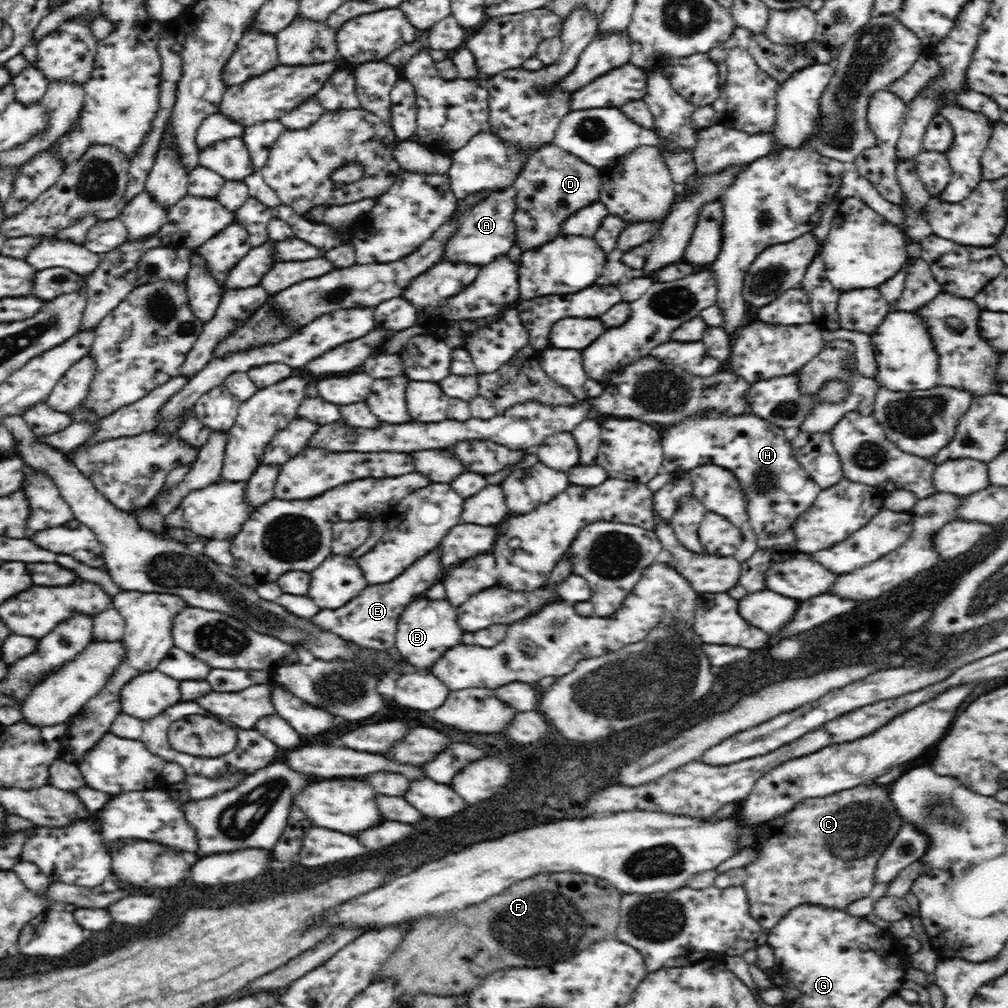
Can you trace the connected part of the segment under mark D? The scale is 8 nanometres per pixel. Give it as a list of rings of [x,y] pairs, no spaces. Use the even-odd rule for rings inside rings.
[[[547,145],[532,153],[514,184],[518,193],[517,212],[513,217],[516,223],[515,245],[524,252],[555,240],[567,216],[597,202],[601,181],[598,168],[558,146]]]

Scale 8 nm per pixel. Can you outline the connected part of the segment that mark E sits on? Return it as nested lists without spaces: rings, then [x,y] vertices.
[[[436,546],[436,550],[426,553],[426,556],[412,562],[412,566],[409,566],[408,570],[404,570],[404,574],[400,574],[392,582],[364,588],[358,598],[350,600],[350,604],[336,608],[336,610],[320,610],[310,620],[316,626],[320,626],[322,630],[334,632],[340,638],[344,638],[347,642],[353,642],[360,648],[376,651],[391,649],[395,646],[398,618],[405,612],[404,608],[421,598],[428,589],[441,581],[444,570],[440,566],[441,560],[440,562],[438,560],[439,547]]]

